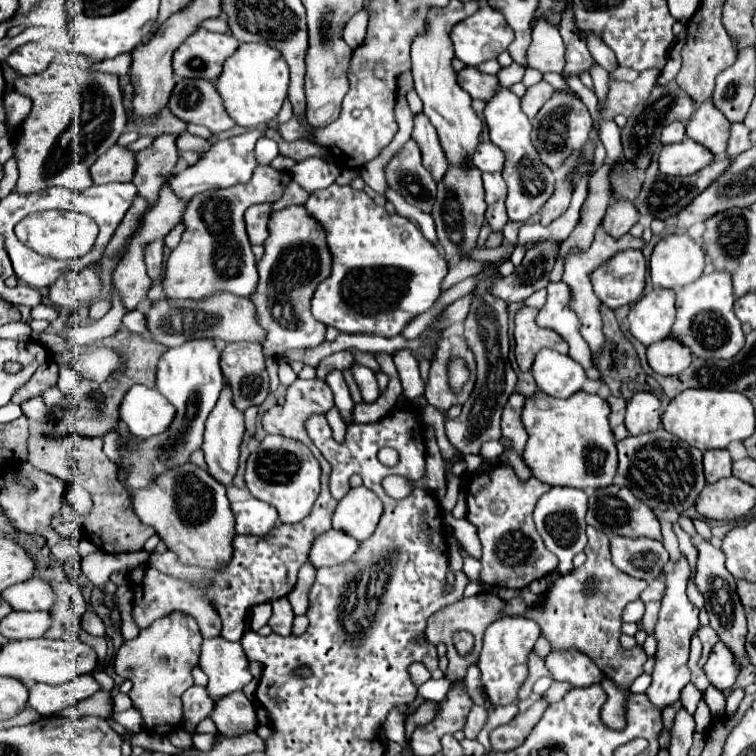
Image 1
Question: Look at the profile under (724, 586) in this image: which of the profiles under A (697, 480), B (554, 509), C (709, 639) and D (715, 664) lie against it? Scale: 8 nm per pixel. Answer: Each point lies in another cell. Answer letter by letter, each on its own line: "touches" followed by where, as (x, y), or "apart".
A: apart
B: apart
C: touches (714, 631)
D: touches (730, 652)

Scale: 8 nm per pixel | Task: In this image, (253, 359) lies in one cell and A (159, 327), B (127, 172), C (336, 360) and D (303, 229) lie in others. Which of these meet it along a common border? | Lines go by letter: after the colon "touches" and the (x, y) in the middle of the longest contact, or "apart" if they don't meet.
A: touches (246, 341)
B: apart
C: apart
D: touches (263, 351)

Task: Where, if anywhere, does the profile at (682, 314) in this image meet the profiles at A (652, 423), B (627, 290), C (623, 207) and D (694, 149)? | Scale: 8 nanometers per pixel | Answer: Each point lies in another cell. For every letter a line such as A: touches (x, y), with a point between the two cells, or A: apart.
A: apart
B: apart
C: apart
D: apart

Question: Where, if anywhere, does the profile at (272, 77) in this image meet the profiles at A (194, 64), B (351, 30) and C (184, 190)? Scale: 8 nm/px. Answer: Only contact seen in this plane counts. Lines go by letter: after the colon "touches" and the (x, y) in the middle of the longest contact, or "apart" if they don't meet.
A: touches (225, 61)
B: apart
C: touches (253, 128)

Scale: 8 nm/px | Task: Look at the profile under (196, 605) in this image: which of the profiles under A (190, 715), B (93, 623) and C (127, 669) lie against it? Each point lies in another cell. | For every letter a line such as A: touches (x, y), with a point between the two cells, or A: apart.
A: apart
B: apart
C: touches (181, 612)

